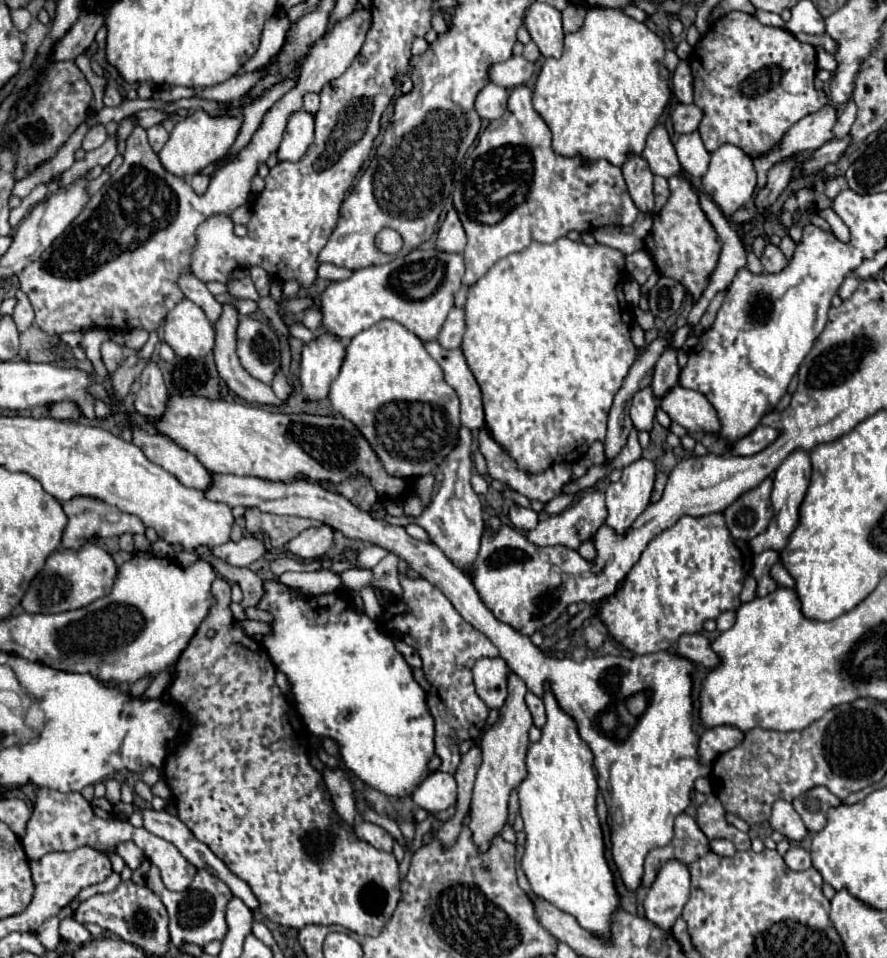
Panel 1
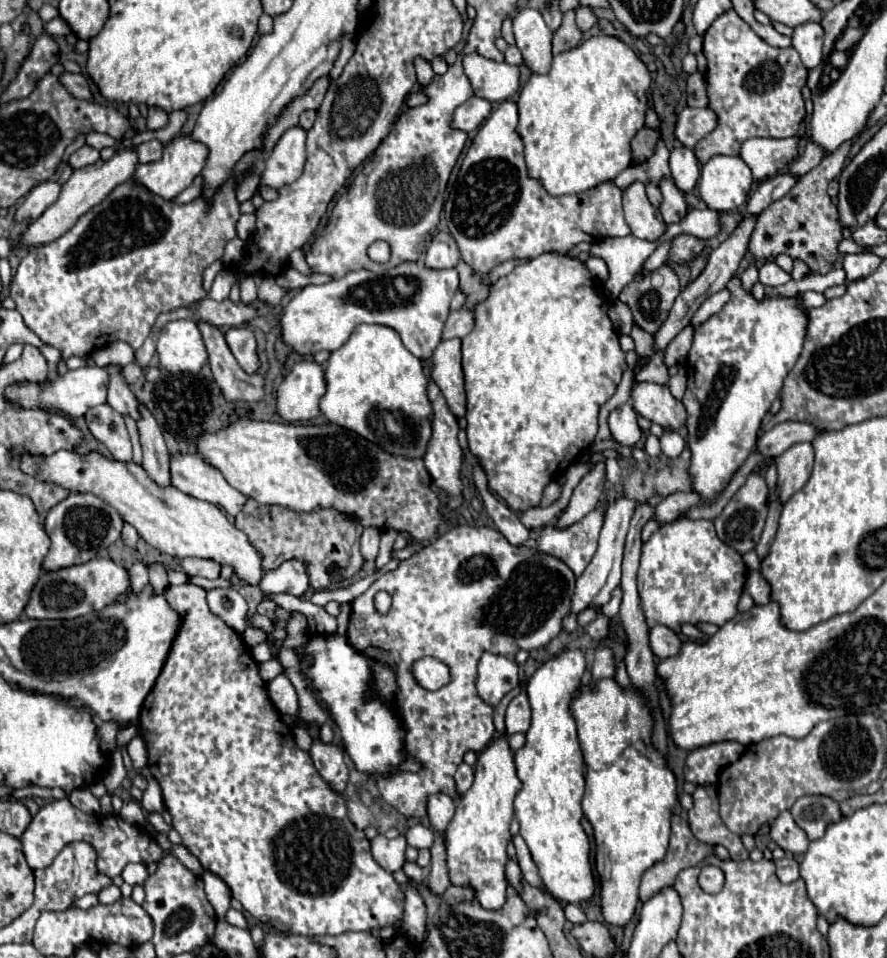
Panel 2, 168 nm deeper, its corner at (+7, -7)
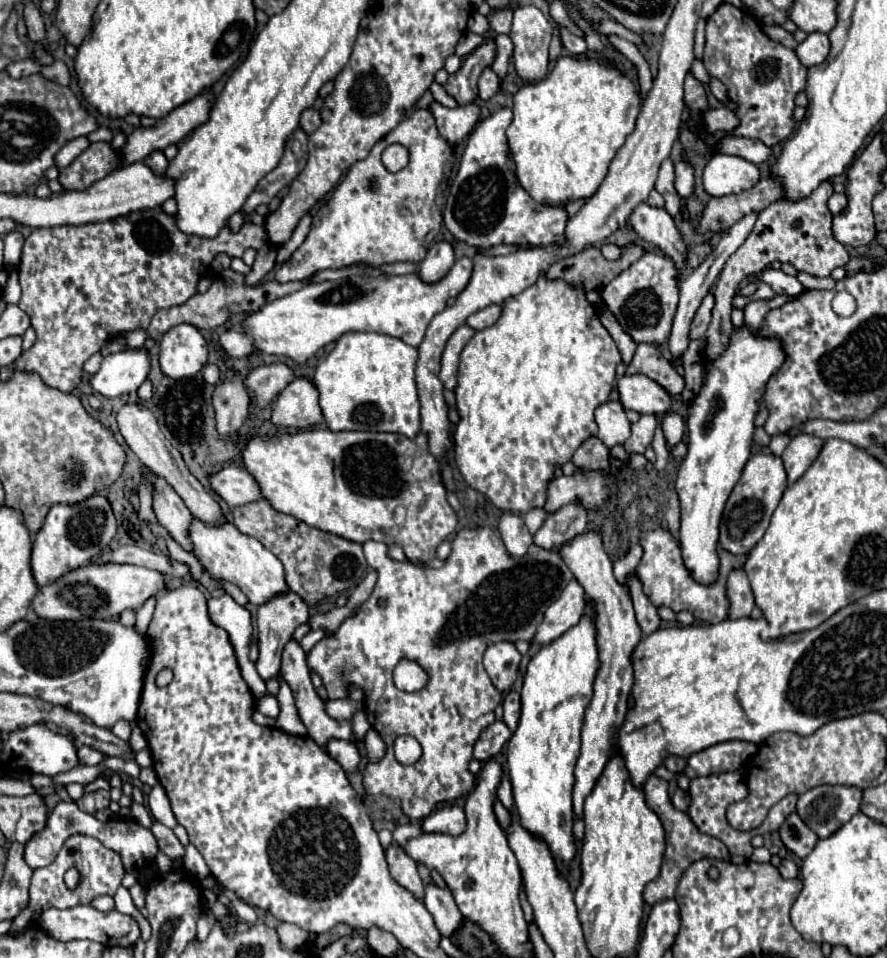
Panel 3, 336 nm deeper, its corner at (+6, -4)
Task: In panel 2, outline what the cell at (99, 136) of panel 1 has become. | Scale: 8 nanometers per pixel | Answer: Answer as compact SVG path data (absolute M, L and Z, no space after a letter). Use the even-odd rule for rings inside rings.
M84 145L84 147L80 147L76 153L70 155L70 167L72 167L72 169L82 169L82 167L86 167L86 165L96 163L98 159L100 159L100 153L98 153L96 149Z

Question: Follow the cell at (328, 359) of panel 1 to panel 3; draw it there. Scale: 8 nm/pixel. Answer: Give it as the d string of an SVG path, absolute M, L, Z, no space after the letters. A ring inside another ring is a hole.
M305 376L289 382L273 404L271 420L275 426L285 428L309 428L319 424L323 414L319 408L319 392L315 384Z

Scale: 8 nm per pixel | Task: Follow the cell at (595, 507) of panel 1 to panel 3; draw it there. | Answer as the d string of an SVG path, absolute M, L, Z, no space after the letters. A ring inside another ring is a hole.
M587 530L583 534L577 534L573 536L571 540L567 540L561 548L559 548L559 554L561 558L567 562L567 566L571 568L573 576L579 580L579 584L585 588L585 594L587 598L591 600L589 604L589 614L595 622L595 630L597 630L597 646L599 646L599 670L597 670L597 676L595 676L595 682L593 682L593 698L585 710L585 722L583 722L583 730L581 730L581 756L577 760L577 766L575 766L575 788L573 788L573 810L575 810L575 816L581 818L583 816L583 800L591 794L597 778L601 776L609 756L611 756L611 750L613 750L613 742L615 742L615 734L619 730L619 726L625 722L625 716L627 716L627 694L631 692L633 688L633 652L637 648L637 644L641 642L643 634L639 630L639 624L635 622L635 612L633 612L633 604L631 604L631 598L627 594L627 588L625 586L619 586L615 576L613 576L613 570L611 570L611 560L607 556L607 552L603 550L603 542L601 542L601 534L597 530Z

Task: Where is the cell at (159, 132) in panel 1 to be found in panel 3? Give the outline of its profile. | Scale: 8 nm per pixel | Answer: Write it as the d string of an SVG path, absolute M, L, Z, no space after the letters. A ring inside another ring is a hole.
M157 150L157 152L153 152L153 154L149 154L145 160L143 160L153 172L157 172L157 174L165 174L165 170L167 170L167 158L165 158L165 154L161 152L161 150Z

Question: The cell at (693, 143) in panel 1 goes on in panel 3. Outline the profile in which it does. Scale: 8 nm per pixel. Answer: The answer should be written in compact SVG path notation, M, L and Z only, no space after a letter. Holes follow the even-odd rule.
M685 160L675 162L675 190L679 192L679 196L687 198L693 192L693 186L695 186L695 168Z

